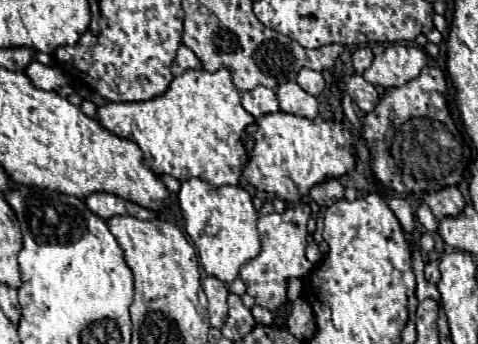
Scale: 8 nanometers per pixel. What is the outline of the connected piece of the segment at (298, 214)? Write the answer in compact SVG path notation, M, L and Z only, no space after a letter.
M309 205L289 207L283 213L271 213L263 215L257 221L257 229L261 235L261 251L257 257L249 259L241 271L239 277L247 285L247 293L255 297L255 303L261 307L277 307L277 303L285 303L287 293L285 285L289 277L305 277L311 271L311 263L305 257L307 247L307 222L310 218Z

